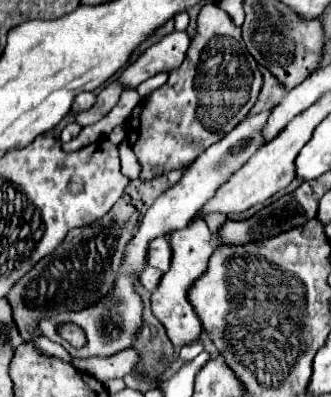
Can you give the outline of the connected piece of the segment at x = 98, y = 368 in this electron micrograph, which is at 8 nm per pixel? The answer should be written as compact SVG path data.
M120 350L114 356L104 356L104 358L90 358L90 360L74 360L70 362L82 372L88 372L96 380L108 380L108 378L122 378L124 374L132 374L138 364L140 356L136 350Z

